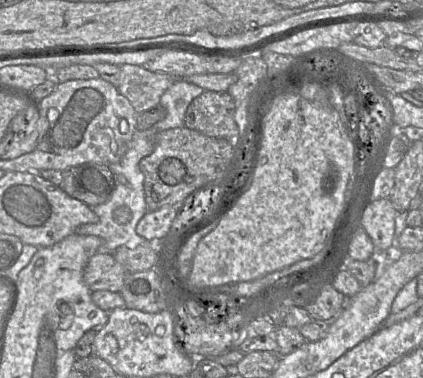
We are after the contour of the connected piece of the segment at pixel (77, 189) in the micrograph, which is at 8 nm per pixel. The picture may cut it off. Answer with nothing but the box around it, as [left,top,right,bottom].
[60,163,115,207]

